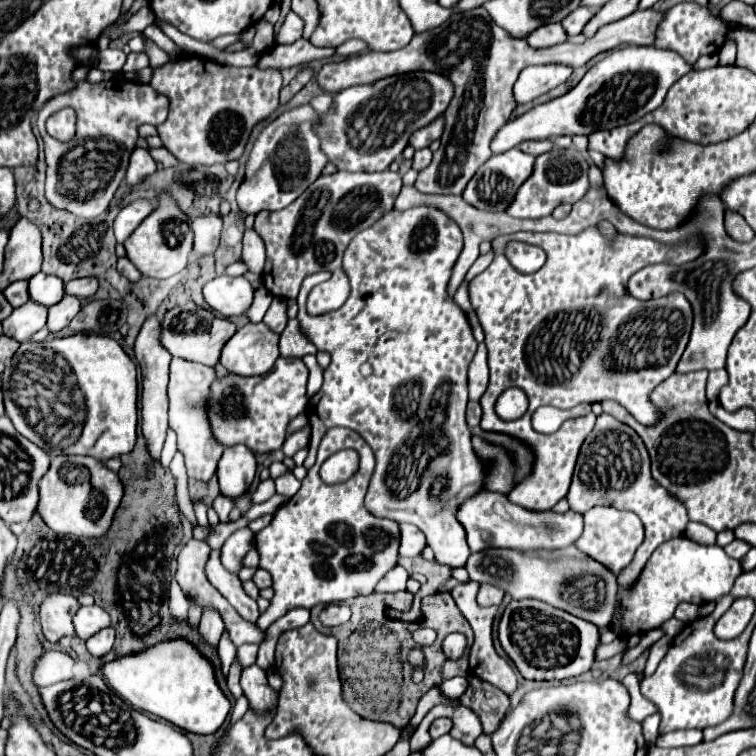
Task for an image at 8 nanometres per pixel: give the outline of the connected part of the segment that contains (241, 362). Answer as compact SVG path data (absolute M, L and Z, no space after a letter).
M248 322L244 328L240 328L222 348L222 358L220 364L226 366L228 372L240 374L240 376L260 376L270 372L274 362L280 358L280 334L272 332L264 322Z

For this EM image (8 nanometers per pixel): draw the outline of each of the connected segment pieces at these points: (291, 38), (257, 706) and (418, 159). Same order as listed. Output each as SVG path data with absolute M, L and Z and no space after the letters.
M288 12L284 24L280 26L280 32L276 34L276 44L296 42L298 38L302 38L302 28L304 28L304 22L294 12Z
M256 664L242 670L240 684L242 684L244 694L250 700L250 708L254 708L258 712L262 712L278 702L278 694L270 688L270 684L266 680L266 672Z
M430 148L418 150L418 152L414 154L414 170L422 170L422 168L426 168L426 166L430 164L430 160L432 160L432 152L430 152Z

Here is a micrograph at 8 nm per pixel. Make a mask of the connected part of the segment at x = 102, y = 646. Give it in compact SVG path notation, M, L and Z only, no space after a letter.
M102 628L98 636L86 640L86 648L92 656L104 656L112 648L112 644L114 644L114 628Z

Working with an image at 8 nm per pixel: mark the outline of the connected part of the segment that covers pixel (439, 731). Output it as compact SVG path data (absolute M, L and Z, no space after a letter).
M436 718L432 724L430 724L430 736L432 740L434 738L440 738L444 734L448 734L452 728L452 720L446 720L446 718Z

